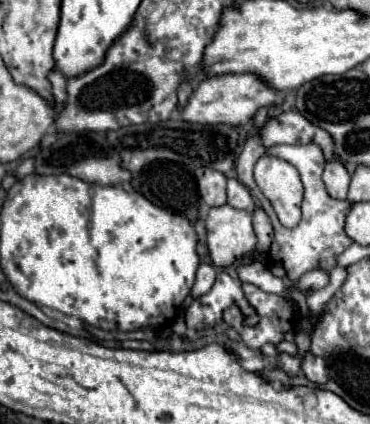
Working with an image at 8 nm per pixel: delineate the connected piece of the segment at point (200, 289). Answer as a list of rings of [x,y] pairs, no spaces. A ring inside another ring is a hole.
[[[208,262],[200,264],[200,268],[196,272],[196,282],[192,286],[192,298],[198,298],[204,292],[208,292],[208,288],[212,288],[214,280],[216,280],[216,268]]]

